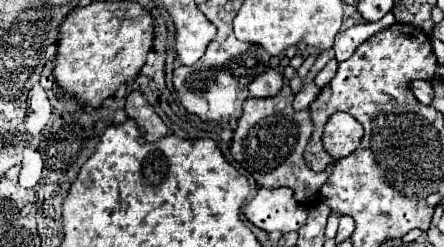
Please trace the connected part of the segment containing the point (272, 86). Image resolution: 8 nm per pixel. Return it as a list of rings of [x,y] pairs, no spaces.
[[[266,69],[262,75],[258,75],[252,83],[250,83],[250,97],[274,97],[284,85],[283,76],[276,69]]]

